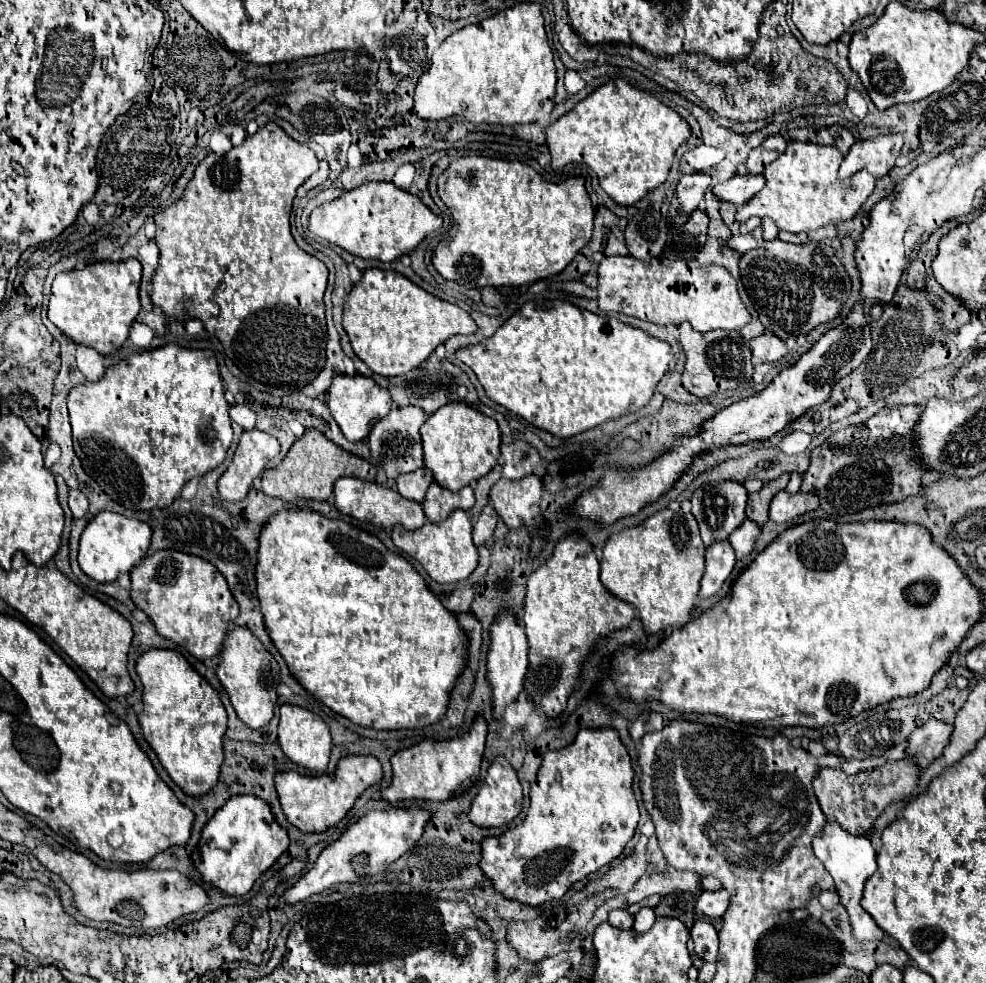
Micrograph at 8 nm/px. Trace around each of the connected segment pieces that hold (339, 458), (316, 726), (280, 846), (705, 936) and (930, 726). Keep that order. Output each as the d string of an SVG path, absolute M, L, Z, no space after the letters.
M305 429L305 433L299 439L295 439L293 447L289 449L281 465L267 469L263 473L261 491L269 497L279 497L289 503L295 503L297 499L327 501L333 493L333 483L339 477L357 477L363 481L375 481L375 473L377 469L369 461L341 449L339 445L329 441L321 431Z
M281 705L279 709L279 745L283 753L297 763L299 767L305 767L309 771L325 771L329 763L329 751L331 751L331 735L329 727L323 723L323 719L303 707L297 705Z
M233 795L205 825L199 841L199 855L193 855L193 861L207 883L229 895L245 895L287 847L289 835L277 825L263 799L253 795Z
M695 921L695 925L691 927L689 933L691 933L693 945L695 945L697 957L713 963L717 959L717 947L719 947L715 927L709 921Z
M937 719L923 723L909 735L907 747L905 747L905 757L909 753L915 759L915 765L919 769L925 769L931 761L941 757L945 745L949 743L951 731L953 731L953 725L947 725Z

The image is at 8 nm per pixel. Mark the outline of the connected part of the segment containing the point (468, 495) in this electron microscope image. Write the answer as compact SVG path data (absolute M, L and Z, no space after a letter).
M431 483L423 501L423 511L431 523L441 523L449 517L451 511L455 509L469 511L473 503L475 503L475 495L471 487L463 487L461 491L453 493L437 483Z

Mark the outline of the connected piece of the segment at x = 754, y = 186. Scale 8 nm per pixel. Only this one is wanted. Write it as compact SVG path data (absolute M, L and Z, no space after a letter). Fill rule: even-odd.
M735 175L727 179L725 183L719 183L713 187L713 195L719 201L727 201L733 205L747 203L761 187L765 185L765 179L761 175Z

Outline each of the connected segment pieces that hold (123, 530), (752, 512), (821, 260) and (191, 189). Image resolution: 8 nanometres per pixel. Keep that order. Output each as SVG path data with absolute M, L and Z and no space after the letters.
M101 511L87 523L79 539L77 561L87 577L99 583L111 583L117 579L119 573L127 573L147 555L149 543L151 543L151 529L147 523L139 519L129 519L113 511Z
M783 473L779 479L773 479L773 481L767 481L761 491L757 493L751 493L749 495L749 501L747 501L747 509L745 509L745 515L747 519L755 521L757 525L765 525L769 521L769 503L773 499L773 495L781 489L785 489L789 481L789 473Z
M781 239L765 241L761 249L741 255L739 269L763 327L783 341L805 335L819 323L833 321L851 291L851 281L839 257L825 243L793 245Z
M271 121L271 123L263 125L255 135L247 135L243 145L233 147L229 153L225 153L225 155L209 153L197 165L193 179L187 183L183 195L171 207L163 209L161 213L155 213L155 227L157 227L155 229L155 243L159 247L159 267L155 269L155 275L153 275L153 293L151 293L153 305L159 305L163 309L163 313L171 319L181 321L181 313L185 313L187 319L201 319L205 329L221 341L227 357L245 375L253 377L261 385L283 389L283 391L297 391L297 389L305 387L325 365L327 327L325 327L323 293L327 287L327 275L329 273L327 273L327 267L317 257L307 255L305 251L301 251L297 247L297 243L293 241L293 235L291 235L291 227L289 227L289 215L291 215L291 203L293 203L295 191L317 169L319 169L319 161L317 161L315 153L307 145L301 145L295 139L291 139L277 123Z

